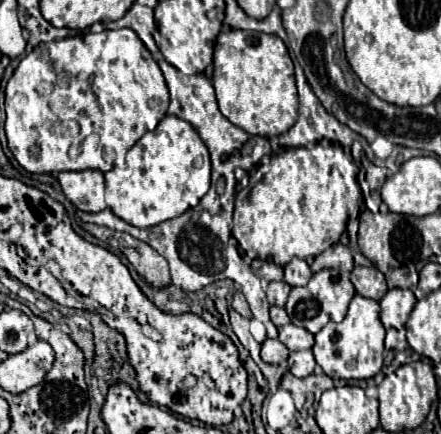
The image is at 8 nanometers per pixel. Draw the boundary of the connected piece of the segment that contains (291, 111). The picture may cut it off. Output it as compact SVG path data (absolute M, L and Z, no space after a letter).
M227 30L217 36L213 86L221 114L249 134L263 138L287 132L297 120L297 88L287 46L273 34Z

